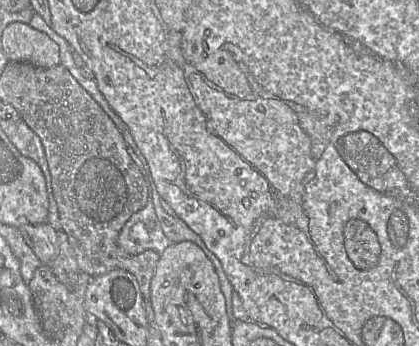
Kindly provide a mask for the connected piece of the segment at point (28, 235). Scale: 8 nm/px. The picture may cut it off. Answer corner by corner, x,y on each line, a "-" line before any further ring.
49,223
27,224
19,228
26,244
44,265
49,265
58,254
56,230

